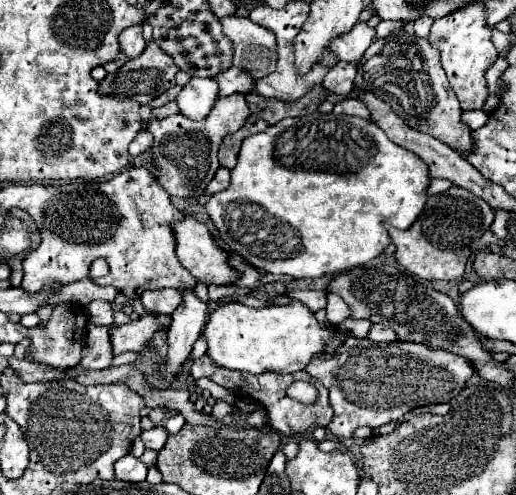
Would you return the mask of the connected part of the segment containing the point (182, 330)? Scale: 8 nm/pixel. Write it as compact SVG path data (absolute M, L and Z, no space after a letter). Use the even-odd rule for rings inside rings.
M180 289L182 303L170 315L172 323L168 327L168 361L160 371L162 379L172 379L182 371L194 341L200 337L206 323L206 303L200 301L194 289Z

